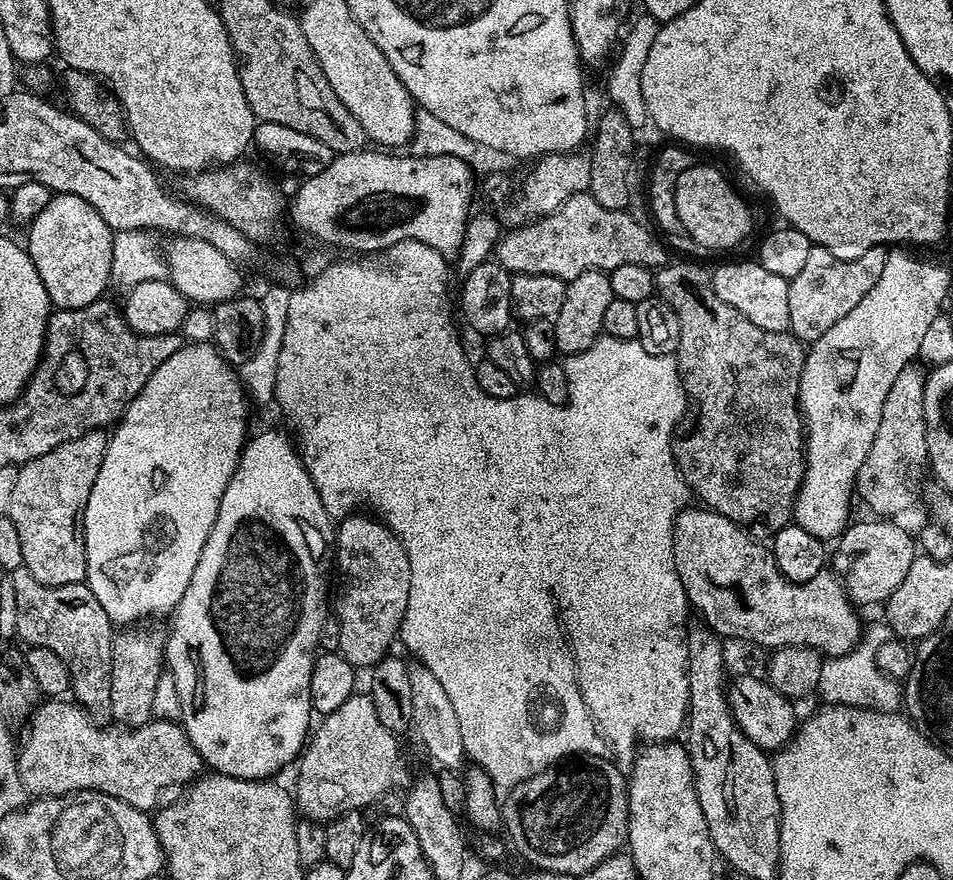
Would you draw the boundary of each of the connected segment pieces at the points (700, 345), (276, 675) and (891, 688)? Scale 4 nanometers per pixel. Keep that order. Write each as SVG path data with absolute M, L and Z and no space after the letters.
M669 262L654 272L656 292L661 300L672 307L674 314L678 314L680 323L680 341L678 350L674 354L677 368L680 369L680 381L684 384L686 393L686 416L692 419L692 429L684 437L677 439L672 446L672 452L676 456L676 467L684 475L688 483L691 495L696 496L703 507L730 518L739 528L757 538L771 538L777 532L781 532L787 524L793 523L794 505L796 502L796 489L800 487L800 477L804 475L804 441L806 433L804 430L804 417L800 411L800 379L804 369L804 357L806 348L801 341L792 335L791 331L775 332L774 330L762 330L762 326L754 326L746 314L738 314L734 306L722 302L718 294L714 294L712 277L709 269L699 268L696 264L675 264Z
M260 432L254 436L245 443L238 466L226 486L226 494L222 494L214 530L210 530L210 538L206 538L206 546L202 546L202 558L198 558L198 566L194 566L194 578L190 578L186 594L182 594L178 606L171 613L172 629L167 629L164 646L166 668L167 671L172 671L172 684L176 687L176 700L180 703L178 720L194 750L198 750L201 761L207 767L208 764L212 767L209 769L221 776L233 776L239 780L268 780L275 777L272 775L282 771L292 759L293 763L306 747L310 725L314 720L310 702L310 674L314 670L320 648L320 631L326 615L324 568L320 563L327 552L329 555L330 541L334 536L334 521L326 514L326 506L322 506L322 498L318 498L318 490L293 441L289 437L288 441L280 432Z
M887 623L872 624L863 629L860 641L846 654L825 659L818 696L825 705L845 704L855 708L873 708L876 712L894 712L902 704L902 688L882 670L878 670L876 655L882 642L893 639L894 633Z

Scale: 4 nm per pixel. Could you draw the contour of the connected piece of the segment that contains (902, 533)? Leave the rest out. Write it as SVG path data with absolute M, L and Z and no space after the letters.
M868 518L849 523L835 545L836 557L831 557L830 564L841 584L844 592L853 605L880 604L883 605L898 590L898 585L906 579L910 566L918 555L918 544L903 528L888 518Z

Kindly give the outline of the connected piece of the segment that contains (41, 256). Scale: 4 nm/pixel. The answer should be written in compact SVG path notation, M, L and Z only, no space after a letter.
M65 192L53 195L46 208L33 217L26 230L28 230L28 244L26 243L28 257L38 270L38 278L42 278L42 286L46 286L49 301L57 309L85 308L107 293L104 291L112 280L111 252L114 230L104 221L102 214L98 214L98 210L90 206L90 202Z

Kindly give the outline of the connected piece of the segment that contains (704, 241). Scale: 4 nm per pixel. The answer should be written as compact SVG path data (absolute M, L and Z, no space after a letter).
M693 163L685 170L682 178L678 178L678 186L674 190L674 206L678 206L678 218L682 222L686 236L704 248L732 248L740 244L748 236L752 228L752 212L748 204L732 189L732 184L716 168L708 164Z

